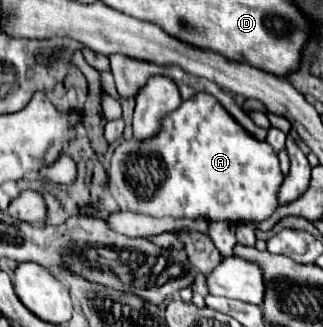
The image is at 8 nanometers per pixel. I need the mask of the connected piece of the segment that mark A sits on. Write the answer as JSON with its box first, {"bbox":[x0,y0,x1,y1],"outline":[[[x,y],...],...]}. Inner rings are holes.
{"bbox":[106,93,282,223],"outline":[[[198,93],[184,101],[176,111],[168,113],[160,121],[160,131],[150,139],[128,139],[122,141],[110,159],[106,187],[114,193],[120,209],[148,217],[174,217],[174,219],[196,219],[206,217],[208,221],[248,223],[264,221],[278,207],[278,193],[272,193],[272,179],[280,181],[282,171],[278,155],[266,145],[248,135],[214,97]]]}

